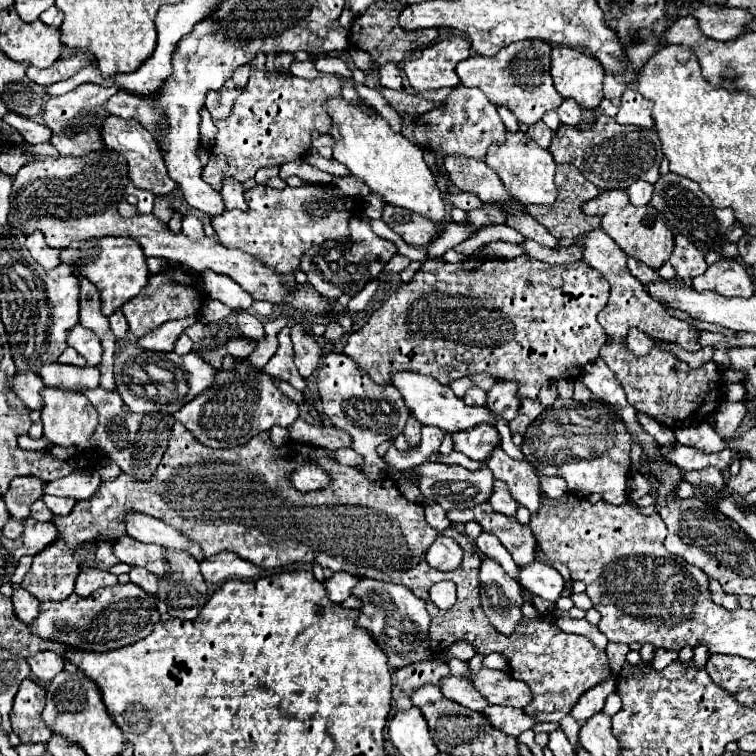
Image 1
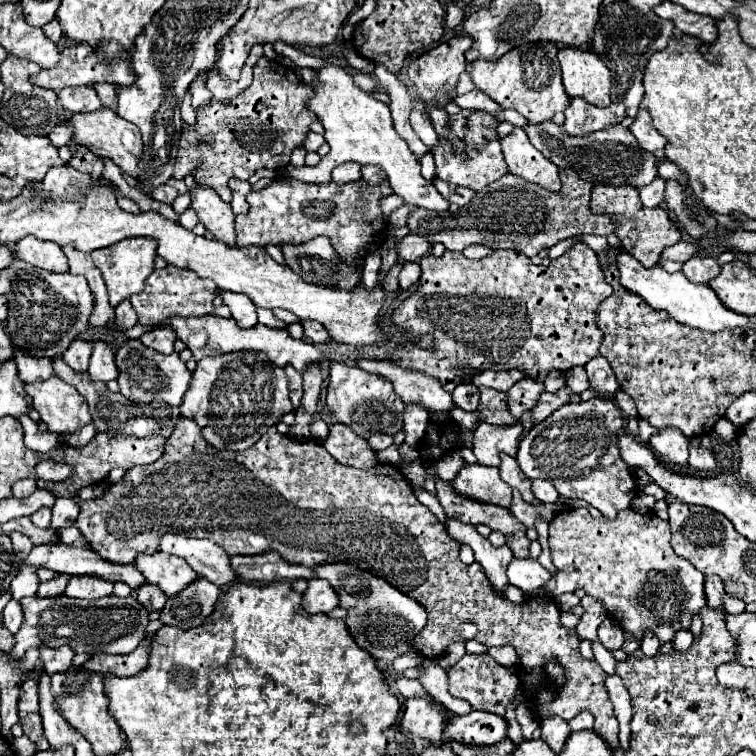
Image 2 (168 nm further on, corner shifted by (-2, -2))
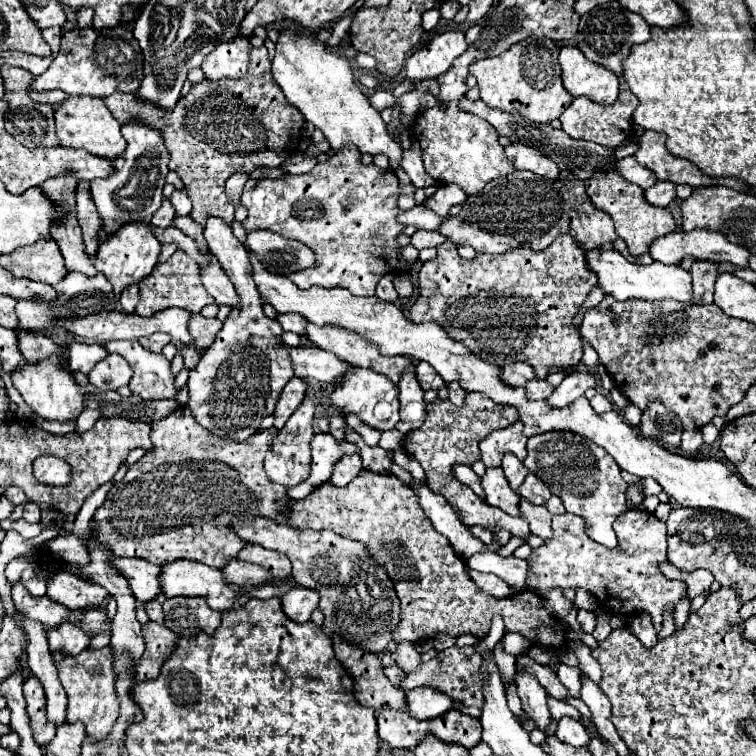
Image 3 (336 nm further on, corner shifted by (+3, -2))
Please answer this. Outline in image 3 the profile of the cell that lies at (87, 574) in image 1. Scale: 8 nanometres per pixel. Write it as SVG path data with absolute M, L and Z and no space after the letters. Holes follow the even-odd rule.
M57 572L47 582L47 596L67 608L93 608L99 606L109 596L109 592L105 592L105 588L99 584L83 580L81 576Z

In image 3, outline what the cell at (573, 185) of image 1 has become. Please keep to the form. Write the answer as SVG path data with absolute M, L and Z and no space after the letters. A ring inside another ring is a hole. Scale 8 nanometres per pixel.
M517 170L509 176L491 180L485 186L485 192L473 194L465 200L465 204L461 206L461 214L447 216L447 220L441 222L439 232L447 240L451 240L455 246L469 244L477 252L487 252L487 254L503 254L503 252L513 250L513 248L545 250L561 234L571 234L583 250L599 248L605 242L613 242L617 238L615 228L613 228L613 220L603 210L593 206L593 202L589 200L589 196L585 192L585 182L567 170L563 170L557 180L545 180L545 178L535 176L533 172L527 172L527 170L523 170L523 172Z

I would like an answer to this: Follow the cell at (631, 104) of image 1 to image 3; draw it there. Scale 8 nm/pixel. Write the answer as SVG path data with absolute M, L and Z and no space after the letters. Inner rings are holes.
M645 130L643 136L639 138L639 150L635 152L635 158L639 164L645 168L653 170L659 180L669 180L673 184L689 184L693 188L697 186L729 186L733 190L741 190L743 182L739 184L737 180L721 180L721 178L709 178L701 170L693 166L693 162L683 160L673 156L667 146L665 146L665 132L655 132L655 130Z

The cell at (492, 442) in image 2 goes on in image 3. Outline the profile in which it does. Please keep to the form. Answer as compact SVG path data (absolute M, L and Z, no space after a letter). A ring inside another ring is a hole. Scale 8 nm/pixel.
M517 420L515 424L511 424L507 428L493 430L489 436L485 436L485 440L481 440L481 444L479 444L481 460L487 468L501 466L501 456L505 452L511 452L519 460L523 460L527 456L525 442L527 442L527 436L523 434L523 424Z

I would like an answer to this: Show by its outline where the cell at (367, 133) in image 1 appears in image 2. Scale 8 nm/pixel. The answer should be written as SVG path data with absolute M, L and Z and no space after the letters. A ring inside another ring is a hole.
M328 60L318 70L318 80L314 80L310 86L312 86L314 94L306 102L306 106L322 122L322 126L326 130L324 138L330 144L330 152L320 160L318 166L300 166L300 168L296 168L292 164L286 166L286 170L292 178L306 183L326 184L332 180L332 170L348 160L354 160L362 166L376 164L386 172L394 194L402 196L406 204L414 204L414 206L436 210L436 212L448 210L450 202L442 198L442 194L432 186L432 182L422 178L418 160L414 160L414 156L410 156L410 150L406 148L404 140L398 136L398 132L394 132L394 126L390 124L390 110L384 102L380 102L380 100L372 98L368 92L360 90L354 84L350 72L346 72L342 66L328 62Z

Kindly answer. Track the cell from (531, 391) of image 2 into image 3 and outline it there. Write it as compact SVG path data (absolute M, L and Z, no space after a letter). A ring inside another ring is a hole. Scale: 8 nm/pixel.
M529 380L529 384L525 384L525 394L529 400L545 400L551 392L553 386L549 386L547 380Z

